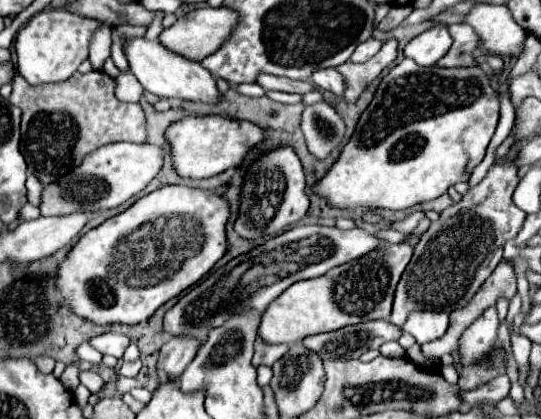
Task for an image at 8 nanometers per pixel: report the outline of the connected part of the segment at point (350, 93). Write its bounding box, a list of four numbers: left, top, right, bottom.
[335,38,397,102]

